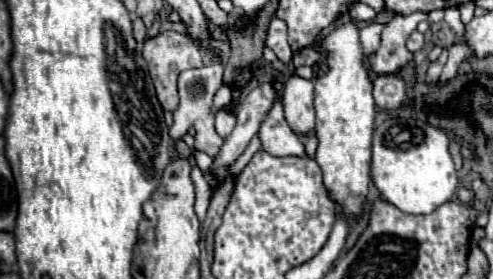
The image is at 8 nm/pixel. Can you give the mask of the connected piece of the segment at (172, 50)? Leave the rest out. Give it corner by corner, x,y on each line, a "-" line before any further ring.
169,30
169,32
161,32
161,34
153,36
153,38
147,38
143,42
143,58
149,64
149,74
153,78
153,84
155,84
155,90
157,90
157,98
159,98
163,110
175,112
179,108
177,76
183,70
203,66
203,54
195,48
195,44
185,34
179,34
179,32
171,32

